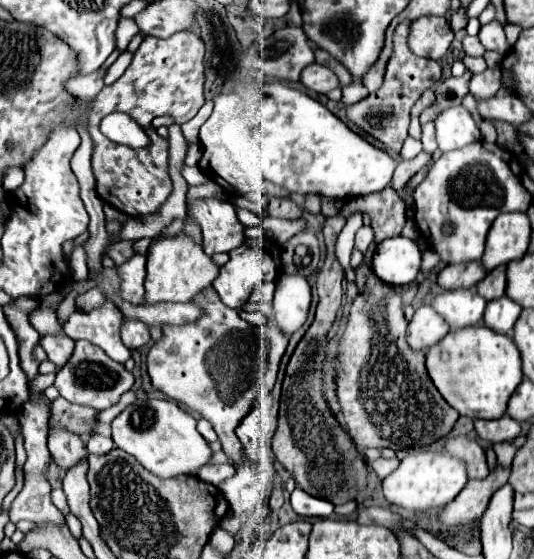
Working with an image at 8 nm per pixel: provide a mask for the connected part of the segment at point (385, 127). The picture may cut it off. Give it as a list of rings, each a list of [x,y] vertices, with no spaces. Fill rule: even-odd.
[[[402,21],[394,31],[394,53],[388,61],[384,83],[376,93],[370,93],[366,99],[358,101],[356,105],[348,107],[348,119],[362,127],[368,135],[384,143],[392,151],[400,151],[404,139],[408,137],[408,123],[410,123],[410,109],[420,99],[424,89],[430,89],[440,81],[442,67],[434,59],[418,57],[408,47],[408,31],[412,21]]]

